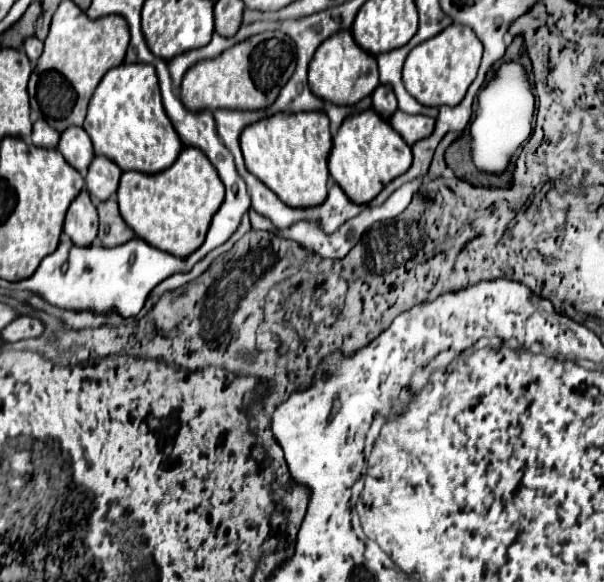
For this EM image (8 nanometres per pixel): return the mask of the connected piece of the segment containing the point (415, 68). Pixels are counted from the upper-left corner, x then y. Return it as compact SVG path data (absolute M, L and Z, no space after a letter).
M451 23L445 31L423 41L407 55L405 67L403 67L405 87L423 105L453 107L465 97L467 87L473 83L481 63L481 53L483 53L483 45L479 43L471 27Z

